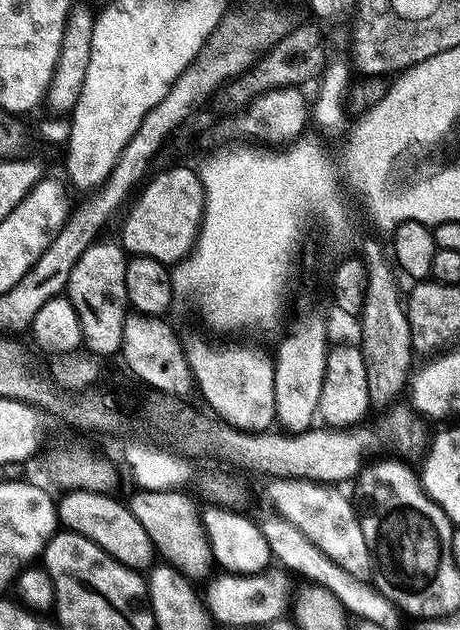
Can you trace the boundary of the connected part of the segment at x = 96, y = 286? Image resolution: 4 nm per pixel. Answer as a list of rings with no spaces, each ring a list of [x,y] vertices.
[[[96,241],[91,247],[84,249],[84,253],[80,253],[76,265],[72,265],[72,273],[68,277],[65,290],[80,317],[85,350],[90,350],[87,352],[98,357],[117,356],[121,352],[124,321],[128,314],[124,285],[127,252],[121,242],[102,242]]]

